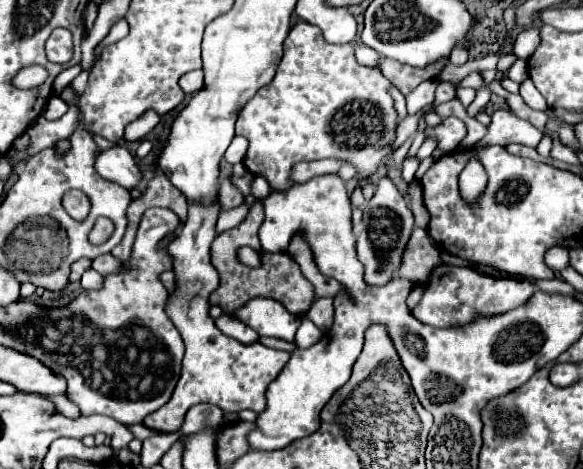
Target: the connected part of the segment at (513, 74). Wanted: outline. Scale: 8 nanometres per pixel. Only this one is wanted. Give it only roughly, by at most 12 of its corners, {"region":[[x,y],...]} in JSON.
{"region":[[516,60],[508,70],[508,78],[524,82],[528,68],[524,60]]}

